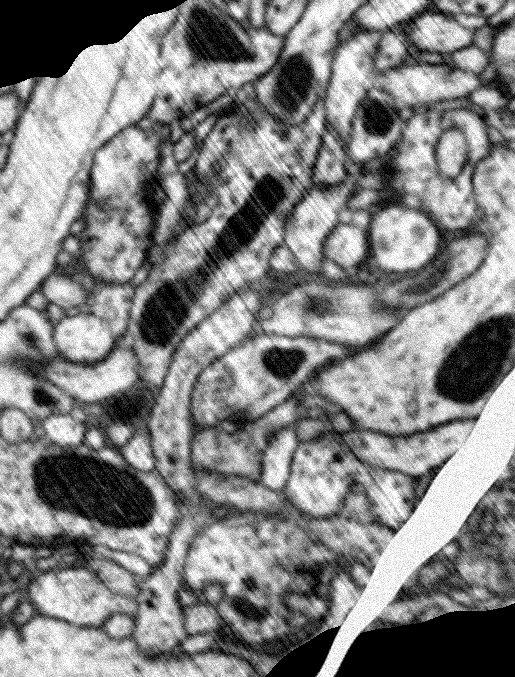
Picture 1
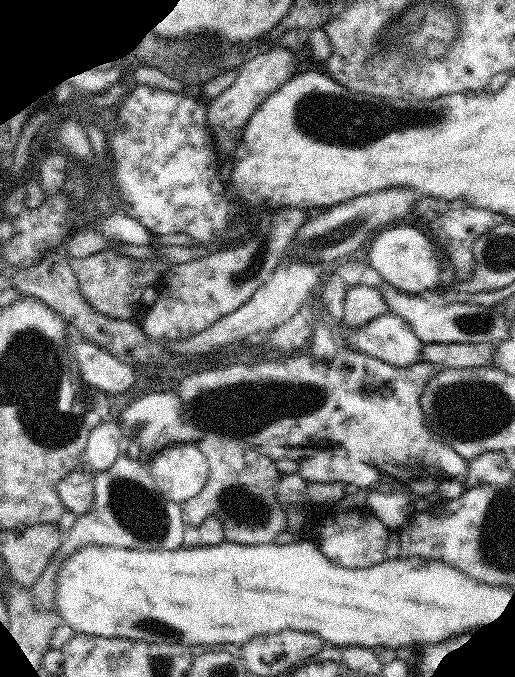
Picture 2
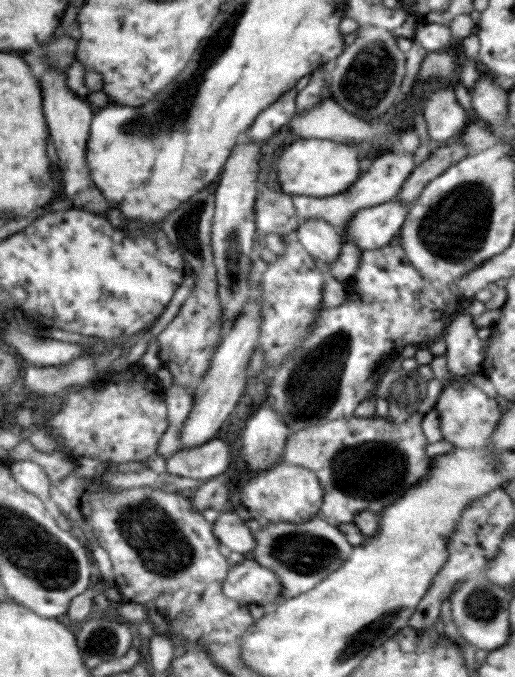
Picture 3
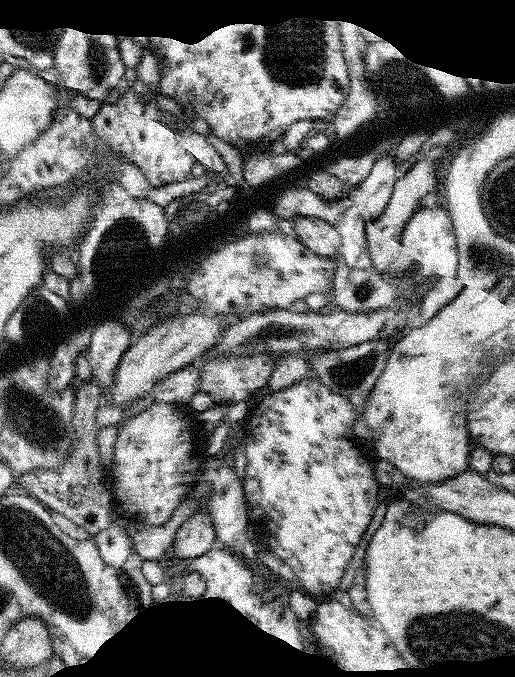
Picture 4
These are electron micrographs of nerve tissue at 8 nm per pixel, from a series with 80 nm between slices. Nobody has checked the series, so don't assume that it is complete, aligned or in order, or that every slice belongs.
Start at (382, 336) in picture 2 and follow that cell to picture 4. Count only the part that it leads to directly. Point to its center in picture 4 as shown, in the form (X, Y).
(365, 203)

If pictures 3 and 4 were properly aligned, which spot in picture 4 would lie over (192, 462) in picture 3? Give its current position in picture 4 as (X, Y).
(106, 373)

